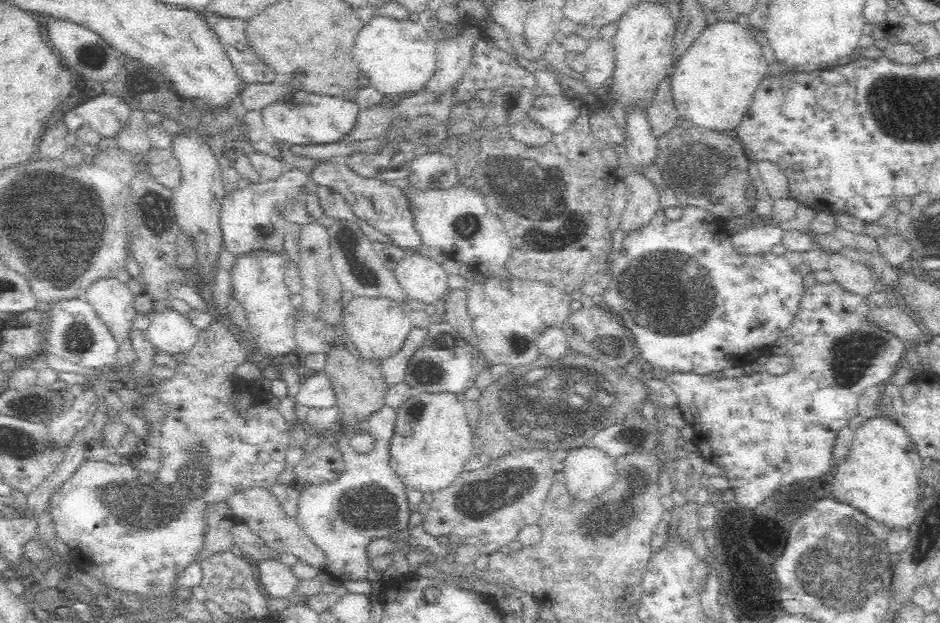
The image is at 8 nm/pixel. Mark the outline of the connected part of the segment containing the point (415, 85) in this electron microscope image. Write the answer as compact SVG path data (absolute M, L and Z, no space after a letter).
M413 17L398 22L374 18L356 38L352 58L354 66L366 74L369 86L383 97L404 98L425 90L437 69L434 38Z

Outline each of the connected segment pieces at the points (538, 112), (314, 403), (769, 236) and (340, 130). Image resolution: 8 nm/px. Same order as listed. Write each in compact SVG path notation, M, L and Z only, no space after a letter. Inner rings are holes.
M537 97L528 114L538 119L542 126L552 130L554 134L566 132L574 126L580 115L579 104L573 98Z
M324 370L308 377L296 393L295 402L302 406L326 408L335 404L334 391Z
M756 223L747 224L735 234L731 234L730 246L740 256L760 256L772 253L776 244L781 244L785 230L779 226L760 227Z
M306 96L300 104L274 104L261 111L269 138L275 142L298 145L335 144L347 140L356 128L359 106L343 97Z

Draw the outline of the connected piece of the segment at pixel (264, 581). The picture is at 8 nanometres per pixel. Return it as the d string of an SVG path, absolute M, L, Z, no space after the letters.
M264 560L255 563L254 569L261 592L266 592L268 600L278 600L294 594L298 579L288 566L277 560Z

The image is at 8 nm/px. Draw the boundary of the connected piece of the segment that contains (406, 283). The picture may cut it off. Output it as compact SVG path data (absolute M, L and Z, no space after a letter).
M420 253L405 255L392 273L407 299L424 306L441 305L449 289L449 275L441 265Z

